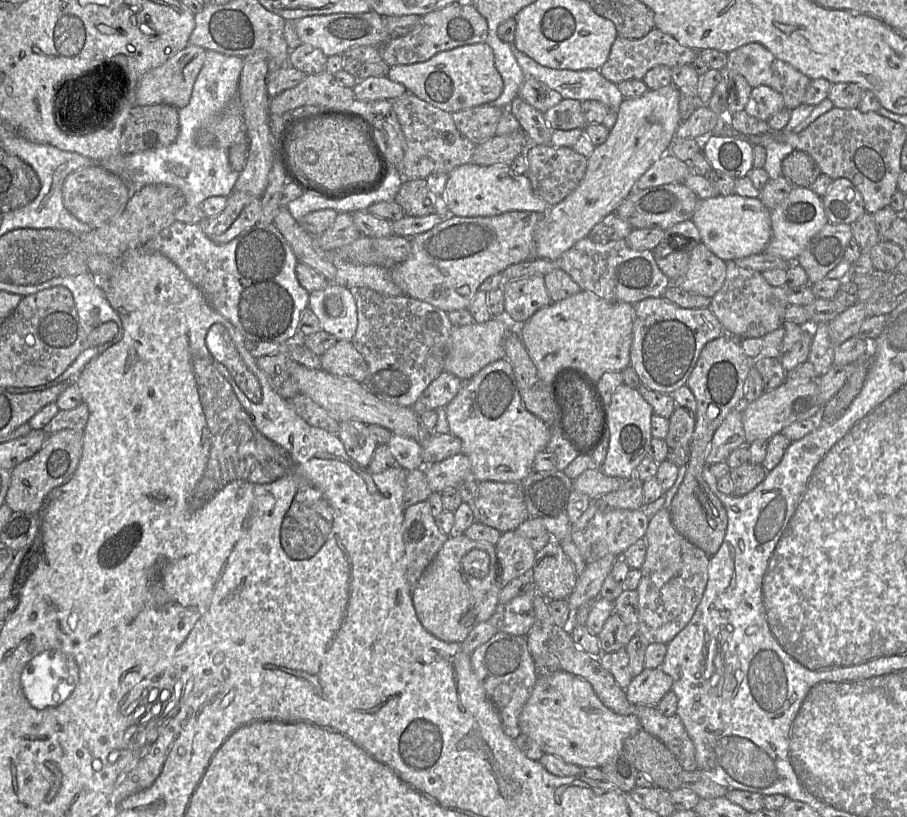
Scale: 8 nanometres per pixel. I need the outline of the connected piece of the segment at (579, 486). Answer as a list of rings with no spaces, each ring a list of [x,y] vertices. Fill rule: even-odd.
[[[590,466],[573,480],[573,490],[586,494],[589,498],[598,498],[619,489],[624,481],[619,477],[604,474],[600,468]]]

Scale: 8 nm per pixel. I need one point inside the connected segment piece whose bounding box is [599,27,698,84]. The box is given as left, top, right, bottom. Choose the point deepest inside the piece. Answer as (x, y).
(628, 59)

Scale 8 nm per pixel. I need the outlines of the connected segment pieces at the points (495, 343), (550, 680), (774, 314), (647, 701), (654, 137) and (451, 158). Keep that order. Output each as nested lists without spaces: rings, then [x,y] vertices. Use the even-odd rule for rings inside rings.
[[[494,318],[484,323],[471,323],[453,326],[448,342],[448,351],[444,362],[447,371],[462,381],[467,381],[488,364],[505,358],[504,339],[510,330],[510,322],[505,318]]]
[[[562,670],[552,675],[538,677],[521,711],[519,724],[522,734],[537,742],[544,754],[553,754],[567,763],[580,767],[602,767],[624,751],[624,741],[627,737],[642,728],[637,716],[615,713],[602,703],[587,680]]]
[[[726,261],[726,279],[721,289],[711,298],[710,309],[720,321],[724,334],[739,340],[765,336],[783,325],[789,306],[787,287],[770,285],[761,272],[739,267],[735,261]]]
[[[644,668],[624,689],[628,701],[633,705],[656,706],[672,690],[672,684],[673,678],[661,668]]]
[[[672,83],[647,90],[638,98],[627,98],[618,109],[617,120],[607,140],[595,146],[578,187],[561,202],[550,206],[535,230],[535,258],[557,260],[635,190],[639,178],[660,157],[669,153],[680,124],[680,91]]]
[[[409,92],[395,100],[389,101],[393,104],[394,111],[396,112],[405,138],[404,157],[397,167],[405,180],[426,179],[433,173],[448,174],[458,166],[472,163],[472,156],[476,145],[457,129],[451,113],[432,106]]]

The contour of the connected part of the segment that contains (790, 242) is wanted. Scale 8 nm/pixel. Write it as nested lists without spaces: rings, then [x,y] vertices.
[[[793,187],[788,196],[770,211],[772,236],[764,252],[790,263],[796,263],[810,240],[828,223],[822,198],[809,187]]]

